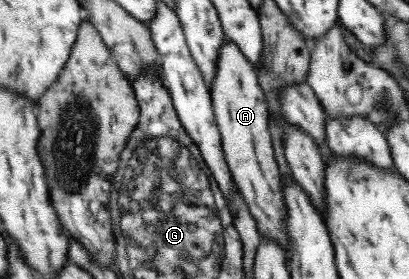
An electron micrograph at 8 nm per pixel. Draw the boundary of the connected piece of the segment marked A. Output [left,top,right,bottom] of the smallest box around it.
[210,38,289,253]

